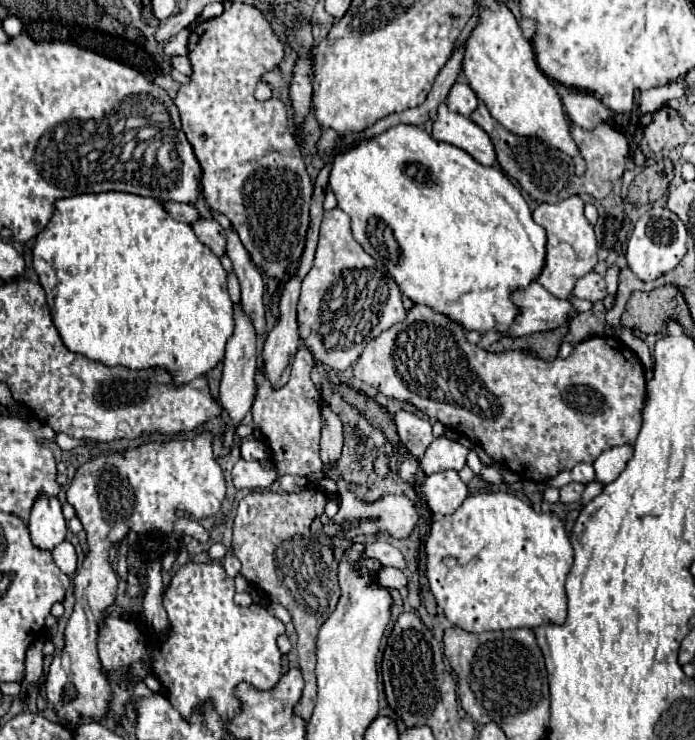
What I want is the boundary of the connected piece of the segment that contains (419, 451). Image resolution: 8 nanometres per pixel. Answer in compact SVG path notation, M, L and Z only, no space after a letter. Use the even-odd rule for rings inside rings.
M400 411L400 413L394 417L394 423L396 423L398 437L400 437L402 445L404 445L416 459L422 459L426 447L434 441L430 421L428 421L428 419L422 419L422 417L416 417L416 415L408 413L408 411Z

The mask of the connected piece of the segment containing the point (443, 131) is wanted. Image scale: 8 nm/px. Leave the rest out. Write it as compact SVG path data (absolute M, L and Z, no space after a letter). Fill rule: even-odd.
M444 103L442 107L438 107L438 117L434 121L432 135L438 141L464 149L480 165L486 165L486 167L496 165L496 153L494 153L494 145L490 137L468 117L448 111Z

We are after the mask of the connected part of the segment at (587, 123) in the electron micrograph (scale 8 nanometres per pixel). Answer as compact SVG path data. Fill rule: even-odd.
M570 93L562 97L562 105L564 105L568 121L576 127L582 127L584 131L592 131L594 127L598 127L600 123L604 123L610 117L610 109L604 107L592 95Z

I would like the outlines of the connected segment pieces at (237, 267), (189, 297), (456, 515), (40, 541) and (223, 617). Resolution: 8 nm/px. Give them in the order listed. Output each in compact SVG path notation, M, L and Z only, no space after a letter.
M226 229L226 255L232 259L234 273L238 275L242 289L242 305L244 311L252 317L256 333L262 333L266 327L264 321L264 281L258 267L250 261L246 249L242 247L238 233L234 229Z
M98 193L98 195L76 195L76 197L68 197L68 199L58 199L54 217L50 219L48 227L44 231L40 231L36 237L34 269L38 273L40 285L46 291L52 321L54 321L64 345L72 353L84 355L92 361L100 361L106 367L122 365L132 371L160 367L170 373L176 387L182 387L196 377L208 375L224 359L224 345L234 331L232 299L226 289L226 271L224 271L220 259L204 243L200 243L196 239L192 227L188 223L170 219L170 215L166 215L162 205L152 197L140 197L140 195L130 195L130 193Z
M482 491L482 493L468 495L466 501L452 515L446 515L442 521L432 523L430 535L426 539L426 557L428 557L426 577L428 577L430 589L436 597L438 607L442 607L448 621L452 621L456 627L460 627L468 633L484 633L484 631L498 631L498 629L506 631L506 629L520 629L520 627L536 629L536 627L546 625L546 623L562 625L566 621L566 609L562 607L564 605L564 581L566 581L566 575L568 575L568 571L572 567L572 559L574 559L574 549L572 549L572 541L570 541L570 533L566 529L566 523L556 513L534 511L528 501L522 501L514 493Z
M38 497L38 503L34 503L34 511L30 513L28 529L34 547L42 551L52 551L56 545L60 545L68 533L60 501Z
M188 561L182 565L170 585L164 591L164 609L168 613L168 627L162 633L152 631L148 625L138 625L124 617L106 617L106 623L98 637L98 653L104 669L110 673L110 679L120 685L122 689L140 691L144 685L144 677L132 675L132 665L138 661L146 661L150 665L150 673L154 679L160 681L162 689L168 695L168 701L172 707L188 721L194 713L194 709L210 701L216 709L216 713L224 721L232 721L240 713L240 699L236 697L236 687L240 683L250 683L258 691L272 689L282 671L282 655L278 651L276 639L286 631L284 623L268 613L262 605L248 605L240 607L234 603L234 579L230 579L220 565L220 561L208 561L208 563L194 563Z

